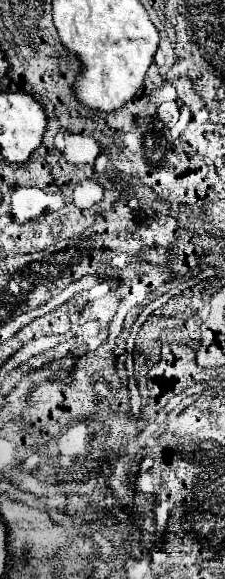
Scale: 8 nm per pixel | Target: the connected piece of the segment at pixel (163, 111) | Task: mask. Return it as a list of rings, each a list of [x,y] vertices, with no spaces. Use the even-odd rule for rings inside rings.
[[[164,102],[164,104],[158,108],[158,114],[156,114],[156,118],[162,120],[166,128],[174,126],[174,124],[178,122],[178,116],[180,116],[180,108],[178,108],[176,102]]]

